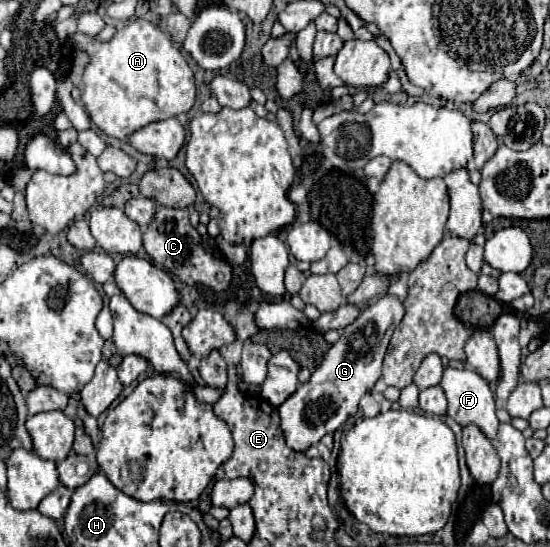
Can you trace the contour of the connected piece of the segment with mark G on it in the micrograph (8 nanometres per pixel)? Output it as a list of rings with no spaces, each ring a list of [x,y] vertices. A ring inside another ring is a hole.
[[[384,295],[372,307],[366,307],[360,317],[344,329],[346,333],[340,335],[334,347],[314,369],[310,383],[300,385],[298,391],[278,407],[280,427],[290,449],[306,453],[306,449],[316,445],[326,433],[334,433],[348,417],[356,415],[358,401],[366,391],[374,387],[380,377],[382,359],[390,343],[390,335],[402,321],[402,317],[404,303],[396,295]],[[388,327],[392,329],[388,331]]]

